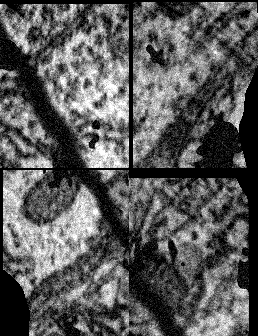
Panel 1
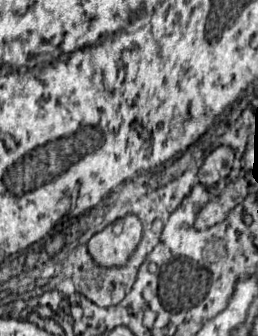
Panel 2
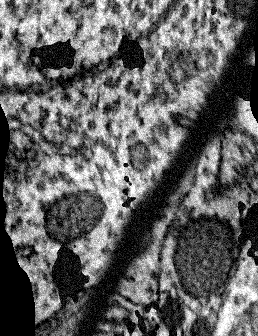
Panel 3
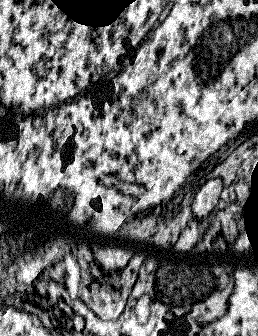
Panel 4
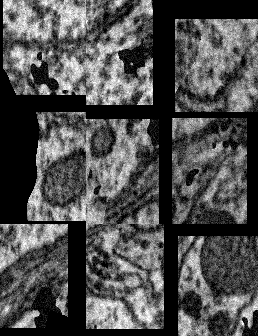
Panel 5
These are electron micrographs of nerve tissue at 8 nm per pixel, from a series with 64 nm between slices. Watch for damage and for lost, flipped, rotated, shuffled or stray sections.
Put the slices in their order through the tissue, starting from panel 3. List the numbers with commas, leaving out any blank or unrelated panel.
3, 5, 1, 4, 2

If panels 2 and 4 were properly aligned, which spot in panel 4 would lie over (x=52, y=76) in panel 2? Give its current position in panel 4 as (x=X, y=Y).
(x=36, y=131)

